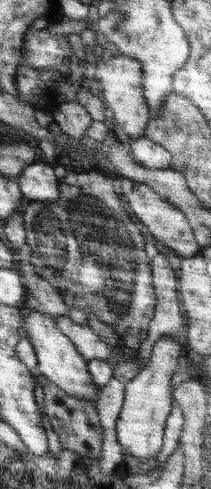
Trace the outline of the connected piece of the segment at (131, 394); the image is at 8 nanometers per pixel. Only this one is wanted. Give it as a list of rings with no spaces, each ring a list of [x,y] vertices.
[[[173,337],[155,341],[150,359],[139,374],[126,384],[122,409],[116,422],[116,438],[123,452],[143,462],[157,455],[163,446],[165,421],[171,412],[171,376],[180,370],[185,346]]]

